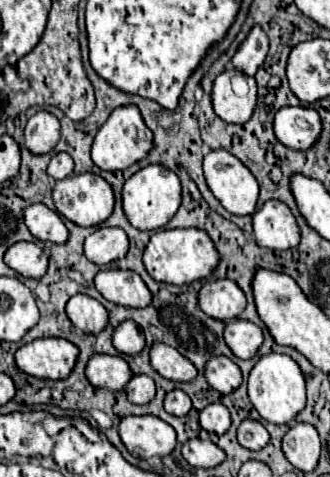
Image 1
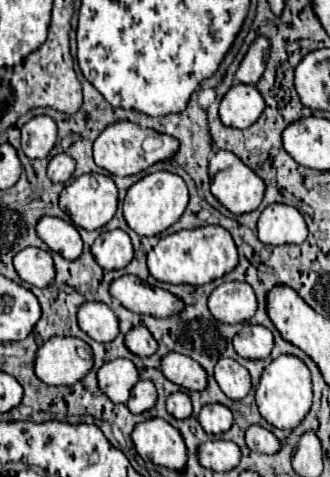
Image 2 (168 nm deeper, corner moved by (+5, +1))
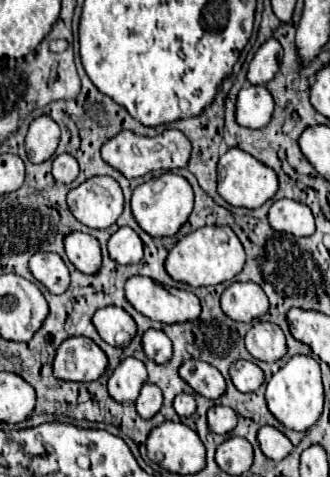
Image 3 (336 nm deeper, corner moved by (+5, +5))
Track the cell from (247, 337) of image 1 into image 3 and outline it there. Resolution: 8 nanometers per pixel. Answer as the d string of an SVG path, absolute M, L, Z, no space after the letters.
M254 321L252 329L246 333L246 349L260 361L274 363L286 355L284 331L266 321Z

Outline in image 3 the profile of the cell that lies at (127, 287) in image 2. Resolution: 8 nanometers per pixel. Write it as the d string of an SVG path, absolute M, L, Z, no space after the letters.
M130 277L126 281L126 299L136 311L160 323L184 323L200 315L202 307L194 293L160 285L150 277Z

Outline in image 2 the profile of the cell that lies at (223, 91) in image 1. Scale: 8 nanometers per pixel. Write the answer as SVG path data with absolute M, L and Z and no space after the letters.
M234 83L220 101L220 121L228 127L246 129L264 111L264 99L254 85Z

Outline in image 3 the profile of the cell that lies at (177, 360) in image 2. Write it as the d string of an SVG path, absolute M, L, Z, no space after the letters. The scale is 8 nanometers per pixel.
M190 359L180 367L180 377L200 395L206 399L218 399L226 393L226 379L224 375L212 367L210 363Z

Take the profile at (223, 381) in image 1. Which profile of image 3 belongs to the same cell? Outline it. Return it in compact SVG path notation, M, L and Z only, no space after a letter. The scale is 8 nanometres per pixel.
M236 361L230 367L230 375L232 375L232 383L236 385L238 391L248 393L248 391L256 391L262 383L264 383L264 373L262 369L252 363L252 361Z

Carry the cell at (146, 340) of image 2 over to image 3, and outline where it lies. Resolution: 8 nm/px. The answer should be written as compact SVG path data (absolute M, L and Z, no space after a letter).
M148 329L142 337L142 345L144 345L146 357L158 365L170 361L170 357L172 357L172 341L168 339L168 335L164 331Z

